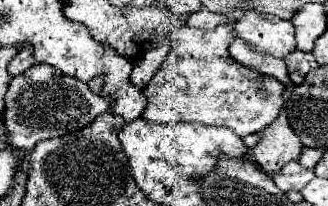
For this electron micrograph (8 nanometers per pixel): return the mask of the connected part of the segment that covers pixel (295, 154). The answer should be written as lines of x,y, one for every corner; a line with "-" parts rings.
282,111
280,117
264,129
262,141
252,149
252,159
268,175
274,175
288,161
298,159
300,153
302,153
302,141
298,141
298,135
290,129
286,111

